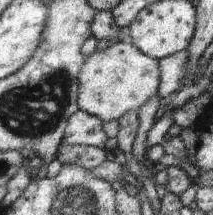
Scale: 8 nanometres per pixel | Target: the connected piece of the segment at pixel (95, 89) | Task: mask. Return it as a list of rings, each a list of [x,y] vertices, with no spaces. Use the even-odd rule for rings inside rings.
[[[131,41],[117,42],[104,50],[95,50],[86,56],[79,81],[79,107],[104,122],[119,119],[131,109],[137,110],[149,97],[158,95],[160,60],[147,55]]]

